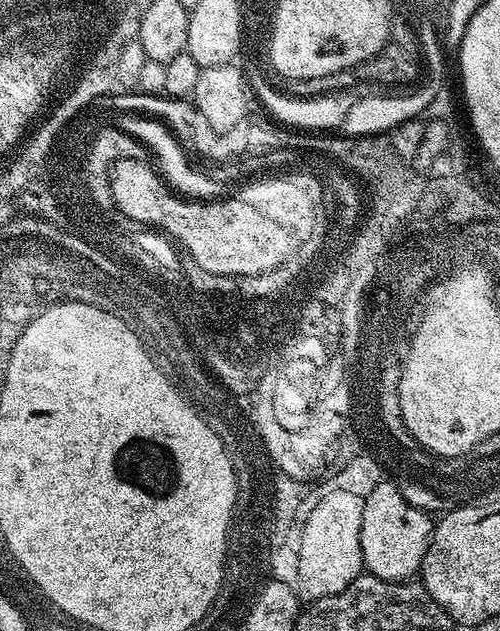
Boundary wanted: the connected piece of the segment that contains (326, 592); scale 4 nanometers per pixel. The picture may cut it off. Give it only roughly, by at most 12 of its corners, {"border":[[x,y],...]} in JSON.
{"border":[[313,507],[302,528],[298,594],[342,592],[364,570],[360,528]]}

